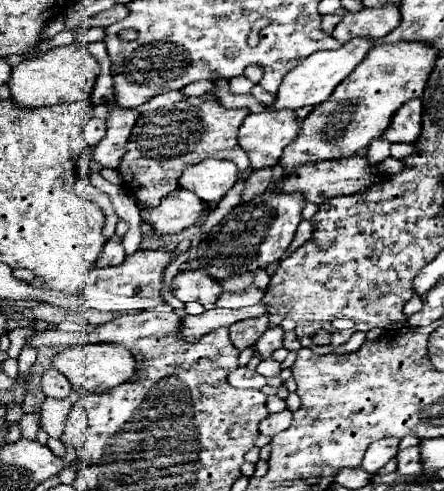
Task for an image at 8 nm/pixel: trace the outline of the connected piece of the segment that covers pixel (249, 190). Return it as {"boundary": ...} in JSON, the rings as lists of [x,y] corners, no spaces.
{"boundary":[[[256,169],[256,171],[252,171],[250,177],[246,179],[246,187],[242,191],[242,201],[250,201],[254,195],[264,193],[272,183],[272,175],[274,175],[274,169]]]}

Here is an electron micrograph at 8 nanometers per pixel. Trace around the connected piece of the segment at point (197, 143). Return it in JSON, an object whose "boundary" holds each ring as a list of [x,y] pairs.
{"boundary":[[[208,93],[186,99],[174,109],[160,109],[140,113],[132,137],[126,145],[126,157],[120,161],[118,171],[124,177],[124,187],[134,195],[140,207],[156,207],[160,199],[178,187],[182,171],[204,159],[228,159],[238,165],[239,178],[250,161],[238,145],[238,127],[248,115],[248,109],[224,109],[220,101],[212,101]]]}

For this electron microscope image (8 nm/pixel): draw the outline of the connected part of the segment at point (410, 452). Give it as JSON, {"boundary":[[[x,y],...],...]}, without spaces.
{"boundary":[[[408,447],[404,451],[400,451],[396,455],[398,459],[398,473],[400,475],[412,475],[412,473],[418,473],[420,469],[424,469],[420,465],[420,447]]]}

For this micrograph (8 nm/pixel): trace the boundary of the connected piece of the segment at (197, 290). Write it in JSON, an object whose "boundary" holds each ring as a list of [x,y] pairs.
{"boundary":[[[182,271],[174,277],[172,291],[174,291],[174,297],[180,299],[182,303],[196,301],[208,309],[220,297],[222,285],[220,281],[212,279],[204,271]]]}

